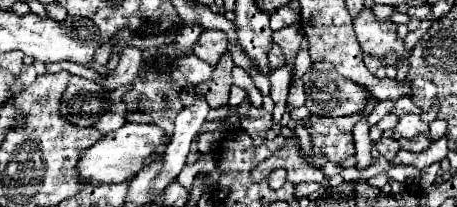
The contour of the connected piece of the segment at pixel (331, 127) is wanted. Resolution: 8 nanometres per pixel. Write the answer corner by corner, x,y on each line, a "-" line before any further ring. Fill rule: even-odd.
362,114
342,116
342,118
322,118
310,116
304,126
312,138
312,152
326,156
330,162
342,162
354,154
352,126

